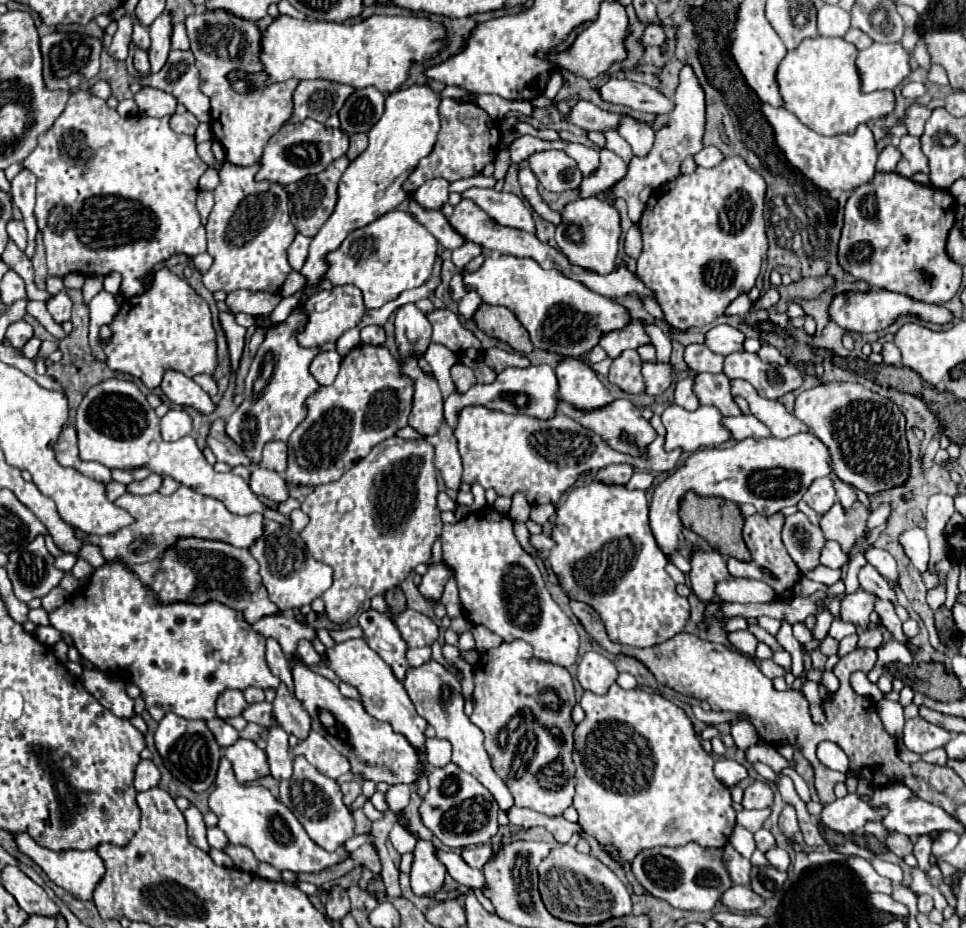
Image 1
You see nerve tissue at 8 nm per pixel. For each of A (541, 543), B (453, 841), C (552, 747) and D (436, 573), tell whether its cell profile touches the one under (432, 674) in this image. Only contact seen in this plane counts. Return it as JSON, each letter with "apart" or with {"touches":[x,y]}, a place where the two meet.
{"A":"apart","B":{"touches":[478,781]},"C":{"touches":[489,759]},"D":"apart"}

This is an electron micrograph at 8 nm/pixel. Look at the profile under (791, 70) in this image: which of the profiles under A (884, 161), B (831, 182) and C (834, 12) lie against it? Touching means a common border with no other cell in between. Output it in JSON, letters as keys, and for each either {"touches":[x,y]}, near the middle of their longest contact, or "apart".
{"A":"apart","B":{"touches":[815,130]},"C":{"touches":[831,37]}}

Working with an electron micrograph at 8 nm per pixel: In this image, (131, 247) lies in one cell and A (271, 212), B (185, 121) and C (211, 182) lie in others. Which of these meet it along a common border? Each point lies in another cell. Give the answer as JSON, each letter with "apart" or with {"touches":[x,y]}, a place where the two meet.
{"A":{"touches":[206,238]},"B":{"touches":[178,132]},"C":{"touches":[199,178]}}

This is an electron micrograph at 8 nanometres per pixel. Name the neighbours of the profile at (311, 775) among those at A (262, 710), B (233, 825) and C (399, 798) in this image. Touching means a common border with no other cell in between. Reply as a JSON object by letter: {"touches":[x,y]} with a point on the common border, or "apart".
{"A":"apart","B":{"touches":[305,829]},"C":"apart"}

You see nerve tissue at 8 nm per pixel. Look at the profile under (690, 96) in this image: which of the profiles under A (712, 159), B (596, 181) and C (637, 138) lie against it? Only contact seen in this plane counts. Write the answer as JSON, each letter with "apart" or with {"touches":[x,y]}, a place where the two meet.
{"A":{"touches":[697,152]},"B":{"touches":[621,177]},"C":{"touches":[650,150]}}

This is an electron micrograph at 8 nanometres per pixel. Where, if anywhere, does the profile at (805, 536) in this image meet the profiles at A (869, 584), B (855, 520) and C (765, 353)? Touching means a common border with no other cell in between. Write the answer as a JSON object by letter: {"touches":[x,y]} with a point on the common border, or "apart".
{"A":"apart","B":{"touches":[822,529]},"C":"apart"}

